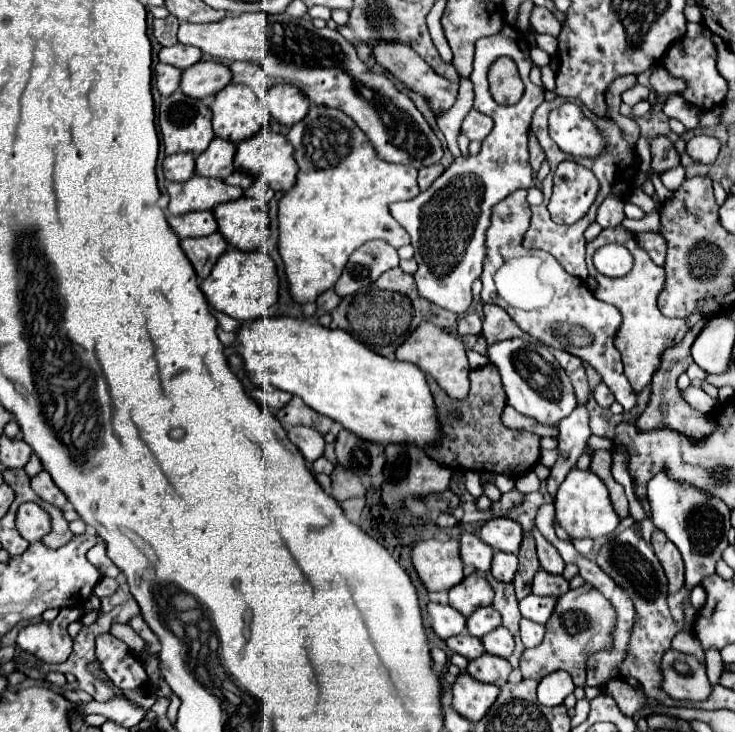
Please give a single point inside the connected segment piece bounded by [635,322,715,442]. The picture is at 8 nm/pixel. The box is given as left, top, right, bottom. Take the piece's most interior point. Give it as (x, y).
(666, 410)

